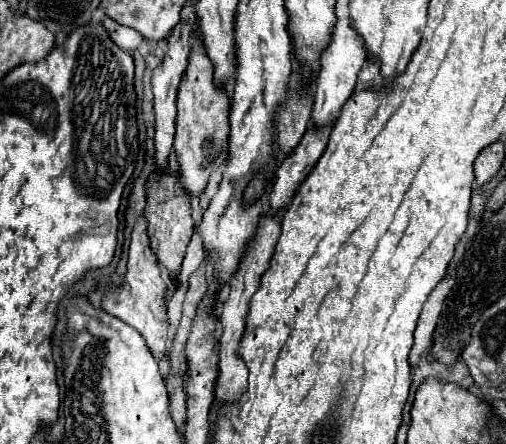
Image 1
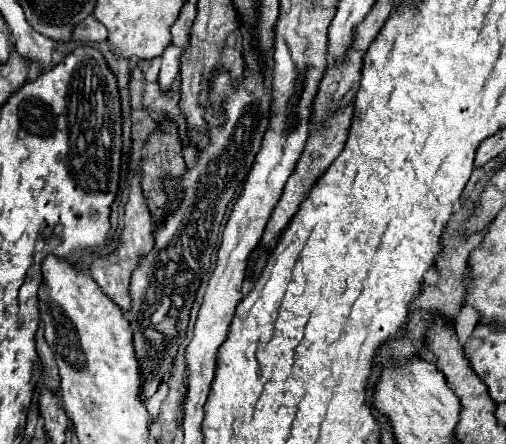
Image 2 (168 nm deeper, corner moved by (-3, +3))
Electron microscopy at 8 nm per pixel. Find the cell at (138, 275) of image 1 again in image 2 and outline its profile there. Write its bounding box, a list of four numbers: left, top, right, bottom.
[91,176,153,312]

